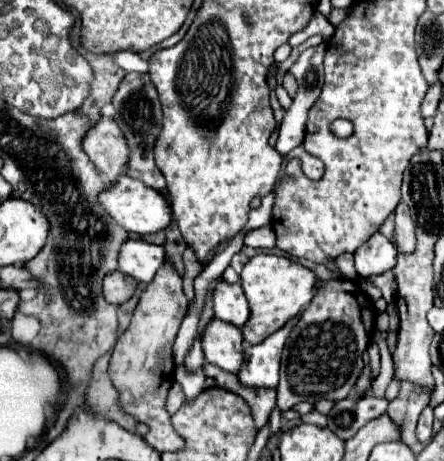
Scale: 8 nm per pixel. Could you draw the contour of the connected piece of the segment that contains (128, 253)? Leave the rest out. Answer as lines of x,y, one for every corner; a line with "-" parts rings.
127,240
119,250
119,270
139,282
151,282
165,262
165,248
145,240

